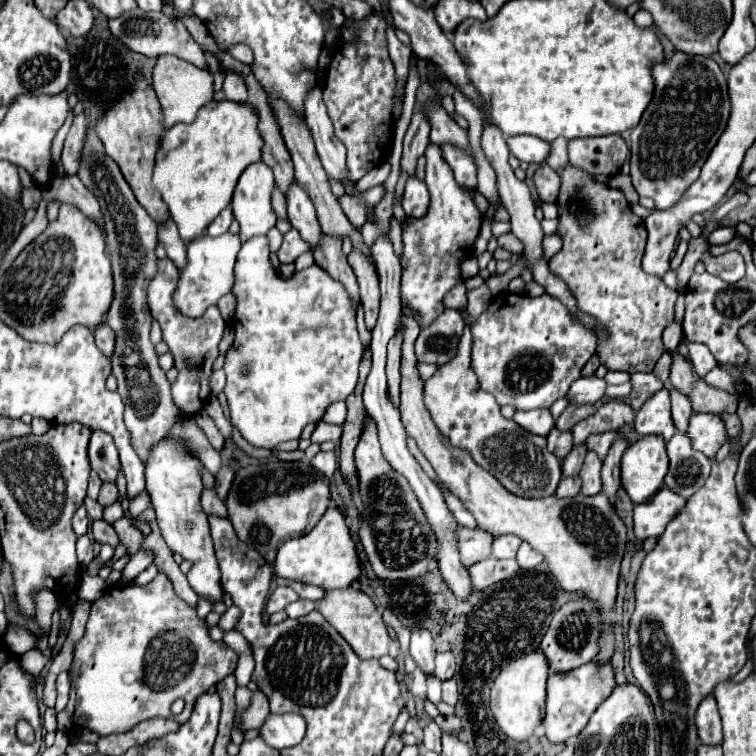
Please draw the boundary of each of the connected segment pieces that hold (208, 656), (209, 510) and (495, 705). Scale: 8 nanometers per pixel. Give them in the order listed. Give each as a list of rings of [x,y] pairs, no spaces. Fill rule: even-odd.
[[[159,572],[159,576],[145,586],[111,586],[93,602],[85,636],[73,648],[73,664],[69,672],[77,696],[73,724],[99,736],[129,732],[135,724],[153,716],[171,718],[183,724],[191,716],[193,700],[205,694],[211,686],[219,684],[225,676],[233,674],[237,660],[239,654],[233,648],[229,648],[223,640],[215,642],[209,636],[207,622],[197,616],[193,606],[175,594],[169,578],[163,572]],[[177,698],[185,700],[185,708],[175,716],[171,712],[171,704]]]
[[[203,490],[201,494],[201,506],[203,506],[203,512],[207,516],[219,516],[219,518],[227,518],[227,508],[225,508],[225,502],[221,502],[215,494],[215,490]]]
[[[539,648],[509,662],[495,678],[491,686],[491,712],[499,728],[503,728],[503,732],[513,740],[519,740],[519,742],[527,740],[533,734],[533,730],[541,724],[545,714],[547,676],[549,676],[549,662],[543,650]]]

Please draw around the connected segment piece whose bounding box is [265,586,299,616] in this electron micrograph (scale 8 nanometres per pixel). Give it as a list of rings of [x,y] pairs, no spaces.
[[[277,586],[277,588],[271,592],[271,596],[269,596],[267,604],[265,604],[265,612],[267,612],[269,616],[275,614],[275,612],[281,612],[287,604],[291,604],[291,602],[295,602],[295,600],[299,600],[299,596],[297,596],[291,588],[287,588],[287,586]]]

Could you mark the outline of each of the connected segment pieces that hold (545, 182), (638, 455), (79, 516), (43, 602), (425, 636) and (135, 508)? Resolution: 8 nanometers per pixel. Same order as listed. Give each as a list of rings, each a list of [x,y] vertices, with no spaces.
[[[543,164],[537,172],[535,172],[535,186],[537,192],[541,196],[541,200],[545,202],[555,202],[559,196],[559,188],[561,188],[561,176],[551,170],[547,164]]]
[[[641,436],[635,444],[631,444],[621,460],[621,480],[629,498],[639,504],[647,502],[659,488],[663,488],[663,480],[669,470],[667,442],[663,436]]]
[[[79,506],[77,512],[75,512],[75,516],[73,516],[73,530],[75,530],[77,536],[89,532],[89,518],[87,518],[87,512],[85,512],[85,506]]]
[[[41,590],[35,596],[35,602],[37,602],[37,622],[39,622],[39,630],[41,632],[49,632],[51,630],[51,624],[53,624],[53,612],[59,610],[61,600],[59,600],[59,596],[55,592]]]
[[[413,630],[411,632],[411,656],[417,662],[417,666],[421,668],[421,672],[425,672],[427,676],[433,674],[435,670],[435,648],[433,648],[433,638],[427,630]]]
[[[143,492],[143,494],[139,494],[139,496],[129,504],[129,512],[131,512],[131,516],[133,516],[133,518],[137,518],[137,516],[139,516],[139,514],[143,514],[149,506],[151,506],[149,494],[147,494],[147,492]]]

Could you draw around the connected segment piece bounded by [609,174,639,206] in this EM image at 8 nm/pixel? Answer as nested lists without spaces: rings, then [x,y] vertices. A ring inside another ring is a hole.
[[[625,174],[613,176],[613,178],[609,178],[609,186],[611,186],[611,188],[621,190],[621,192],[625,194],[625,198],[627,198],[627,202],[629,202],[631,206],[633,206],[633,204],[637,204],[639,196],[637,196],[637,192],[635,192],[635,188],[633,188],[633,184],[631,184],[631,178],[629,178],[629,176],[625,176]]]

